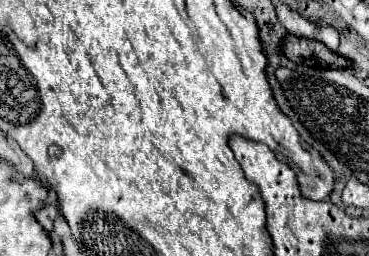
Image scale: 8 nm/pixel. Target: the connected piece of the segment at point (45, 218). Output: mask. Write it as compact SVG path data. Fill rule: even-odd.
M45 205L41 211L35 213L37 221L39 221L43 227L47 227L47 231L53 231L53 221L57 219L57 215L59 215L59 209L53 207L53 205Z

